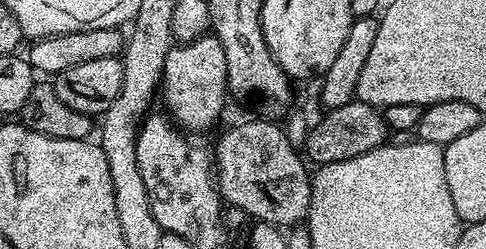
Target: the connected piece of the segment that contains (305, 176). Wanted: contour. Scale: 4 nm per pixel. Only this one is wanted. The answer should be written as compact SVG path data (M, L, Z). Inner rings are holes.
M268 119L236 123L221 133L216 147L214 143L214 174L221 200L253 215L253 220L281 229L295 228L308 217L312 180L303 162L301 152L290 145L285 128Z

